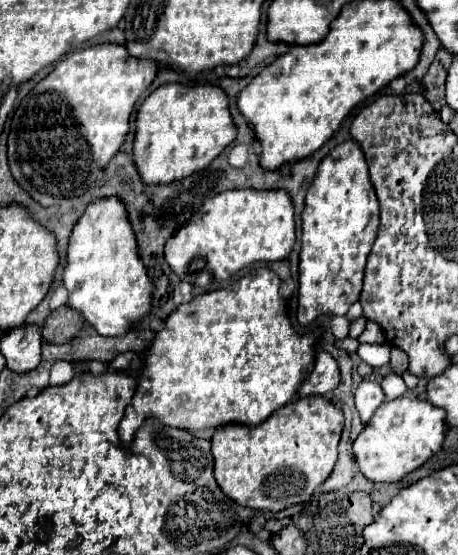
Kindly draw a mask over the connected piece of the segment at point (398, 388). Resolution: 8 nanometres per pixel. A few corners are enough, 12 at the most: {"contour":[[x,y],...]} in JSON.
{"contour":[[388,374],[382,380],[386,400],[406,394],[402,376]]}

